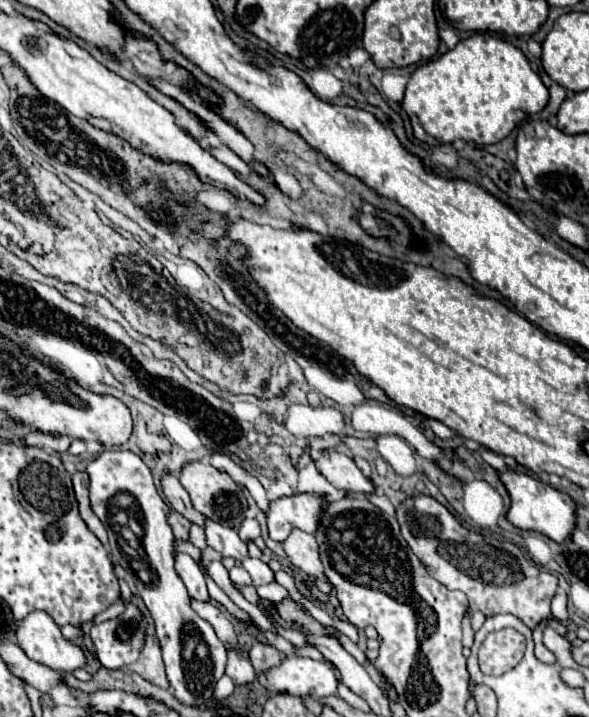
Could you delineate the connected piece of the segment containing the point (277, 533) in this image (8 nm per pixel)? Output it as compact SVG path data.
M296 494L270 502L266 514L268 536L276 542L284 542L288 530L292 528L314 534L320 524L320 510L324 510L324 506L326 502L318 494Z

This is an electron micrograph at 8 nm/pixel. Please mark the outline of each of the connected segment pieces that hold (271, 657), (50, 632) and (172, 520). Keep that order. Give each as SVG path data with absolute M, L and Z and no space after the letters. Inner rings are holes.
M254 642L252 648L248 650L248 658L254 666L254 670L260 674L262 670L266 668L272 668L272 666L278 666L282 662L280 658L280 652L274 648L274 646L266 646L262 642Z
M34 610L20 622L16 628L16 644L28 658L52 670L70 672L86 664L84 652L62 636L52 616L44 610Z
M172 510L170 518L168 518L168 524L172 526L172 532L174 532L174 536L176 536L178 540L184 540L184 542L188 542L190 522L188 522L184 516L180 516L180 514L176 514L176 510Z

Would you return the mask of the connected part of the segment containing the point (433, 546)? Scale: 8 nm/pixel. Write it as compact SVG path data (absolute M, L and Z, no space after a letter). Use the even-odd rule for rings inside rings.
M424 494L400 504L396 518L408 546L424 562L428 574L450 590L462 590L468 596L472 612L480 610L484 616L508 612L520 618L530 630L550 618L550 600L558 588L558 580L528 560L516 544L472 534L440 502Z

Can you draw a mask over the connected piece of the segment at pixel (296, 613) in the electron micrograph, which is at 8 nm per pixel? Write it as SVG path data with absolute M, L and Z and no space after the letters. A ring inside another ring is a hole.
M286 596L282 602L274 604L276 612L280 614L280 618L292 626L292 630L304 632L304 634L312 634L312 636L332 636L332 632L328 630L328 626L316 622L302 604L294 602L290 596Z

